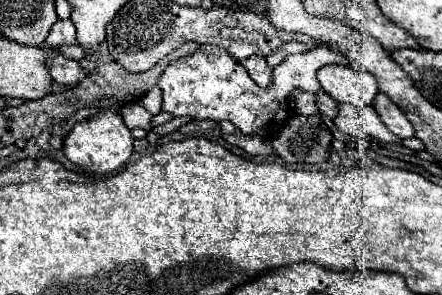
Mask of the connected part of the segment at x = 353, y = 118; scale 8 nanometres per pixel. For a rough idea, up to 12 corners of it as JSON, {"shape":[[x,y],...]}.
{"shape":[[338,103],[336,127],[352,137],[400,143],[372,105]]}

